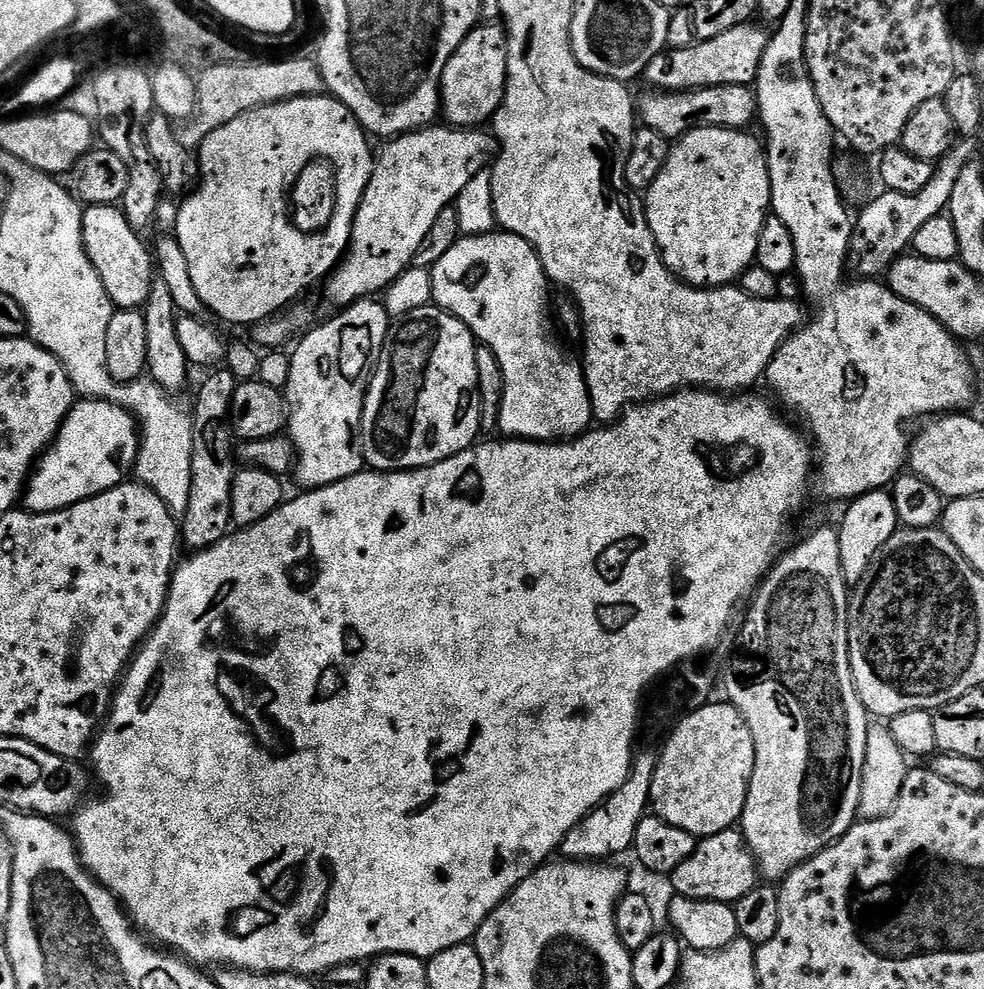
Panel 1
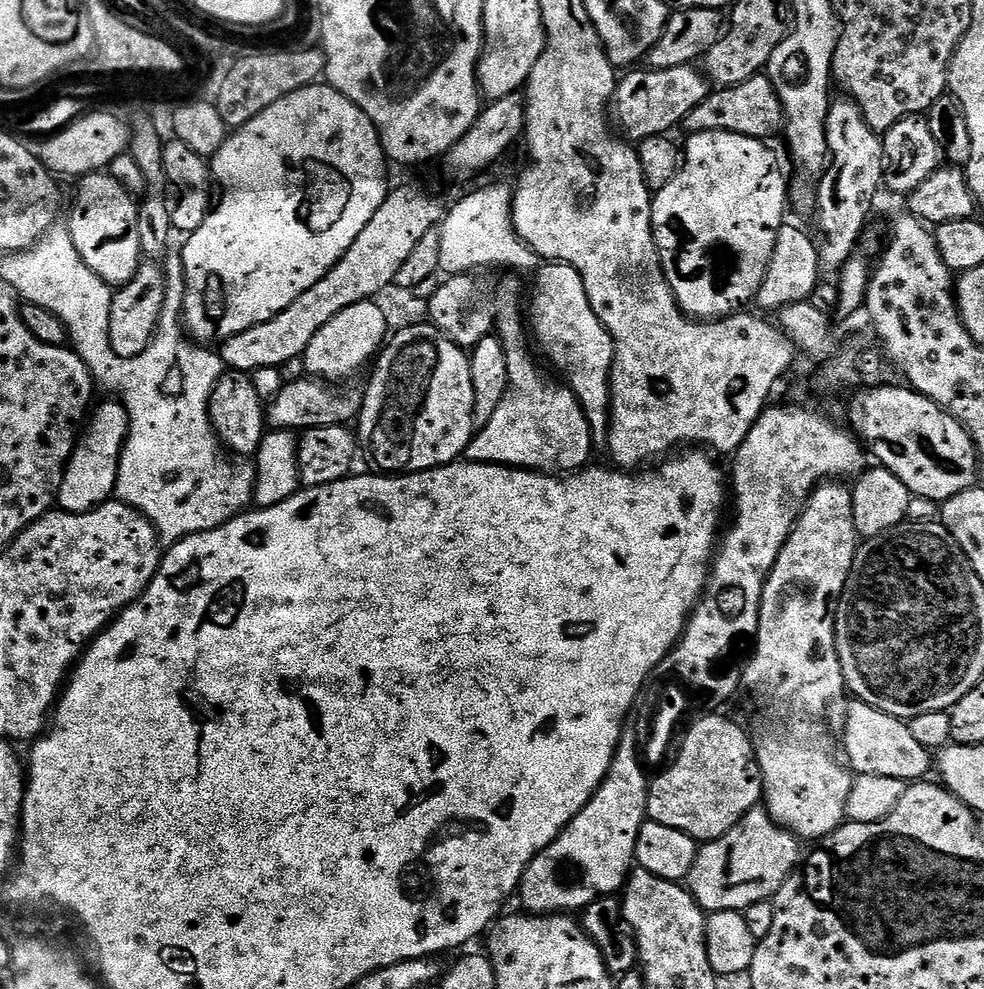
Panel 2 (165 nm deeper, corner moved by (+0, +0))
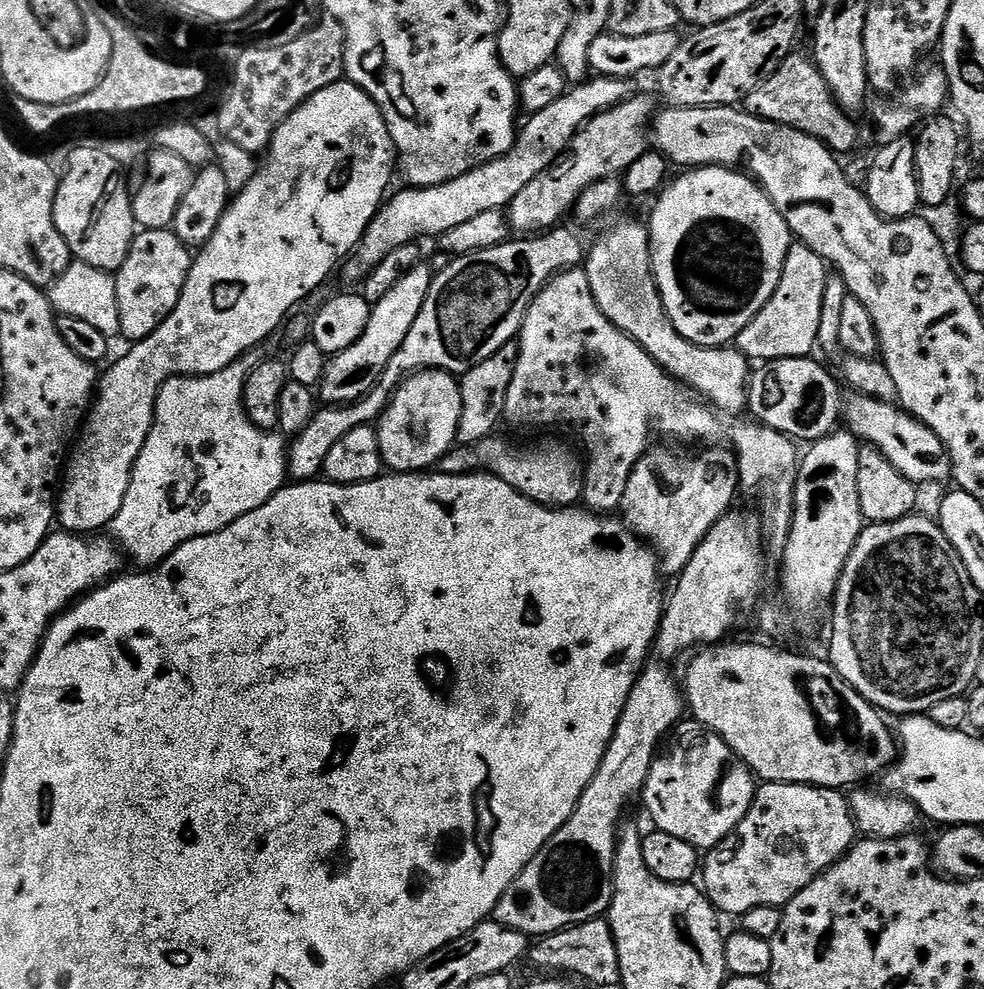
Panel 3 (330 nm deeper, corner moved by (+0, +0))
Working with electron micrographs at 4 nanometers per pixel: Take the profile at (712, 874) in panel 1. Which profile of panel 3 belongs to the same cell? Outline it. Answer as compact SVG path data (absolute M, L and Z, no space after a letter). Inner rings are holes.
M761 783L756 789L750 810L742 822L722 843L716 844L703 857L702 891L717 913L725 917L743 918L758 906L780 908L794 898L814 878L818 878L857 843L858 833L852 820L852 810L843 791L815 788L808 784Z

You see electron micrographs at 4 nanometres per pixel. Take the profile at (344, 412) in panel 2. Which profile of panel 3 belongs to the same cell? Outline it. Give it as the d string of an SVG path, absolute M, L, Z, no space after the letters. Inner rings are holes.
M421 262L402 278L402 282L394 285L394 290L382 298L382 302L372 305L370 322L366 330L362 330L362 338L354 342L346 350L335 353L325 363L324 373L318 385L318 400L324 406L343 406L353 404L380 381L380 376L386 370L390 358L406 342L406 334L410 334L410 326L414 326L414 318L418 318L418 310L422 310L422 302L426 302L426 294L432 285L433 269L428 269L427 263Z

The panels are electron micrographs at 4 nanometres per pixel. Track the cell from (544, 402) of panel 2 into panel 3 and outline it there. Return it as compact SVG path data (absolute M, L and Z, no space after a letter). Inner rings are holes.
M493 434L471 446L456 446L440 461L439 471L447 476L463 476L483 470L504 480L526 498L548 508L571 508L584 499L584 473L586 464L576 457L568 444L536 444L533 448L512 448L508 440L499 440Z

